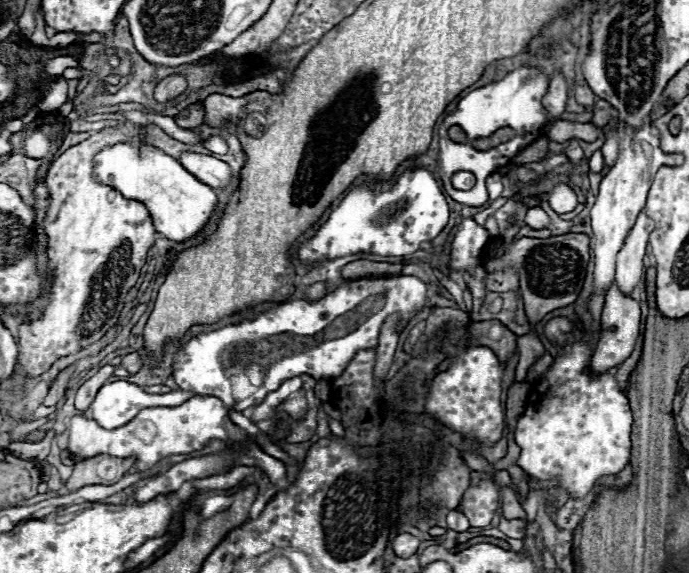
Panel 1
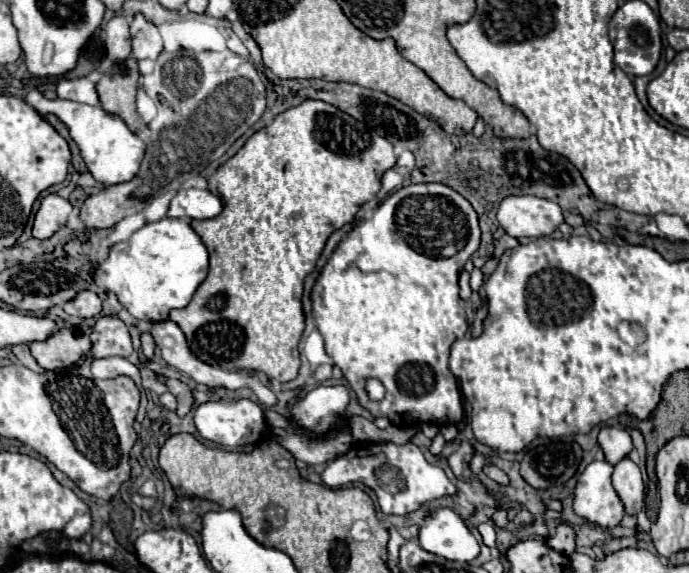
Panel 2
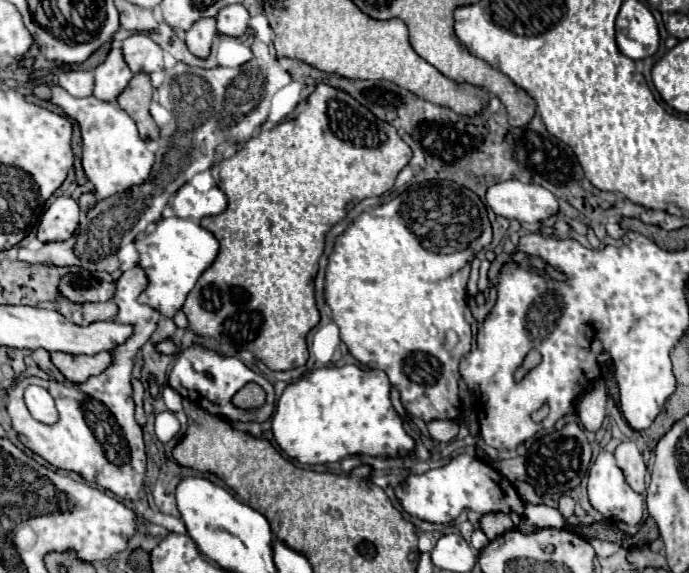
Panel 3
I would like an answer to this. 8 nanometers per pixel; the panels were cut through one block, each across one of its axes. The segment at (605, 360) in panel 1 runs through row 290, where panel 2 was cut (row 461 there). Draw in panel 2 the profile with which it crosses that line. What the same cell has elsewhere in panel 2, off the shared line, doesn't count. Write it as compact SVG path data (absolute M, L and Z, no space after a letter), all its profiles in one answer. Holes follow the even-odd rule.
M604 426L598 434L598 442L604 450L606 460L614 466L618 464L622 458L626 458L632 452L632 440L628 436L626 430L620 428L612 428L612 426Z

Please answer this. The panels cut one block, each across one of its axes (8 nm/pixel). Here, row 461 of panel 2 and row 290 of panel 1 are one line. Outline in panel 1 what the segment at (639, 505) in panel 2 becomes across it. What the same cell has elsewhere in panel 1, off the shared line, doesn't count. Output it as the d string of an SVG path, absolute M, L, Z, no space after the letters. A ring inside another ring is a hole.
M642 210L636 218L636 224L628 232L622 250L616 256L616 284L626 296L632 294L634 286L640 282L644 274L642 258L646 254L652 230L654 230L654 220L650 220L650 216L646 216L646 212Z

